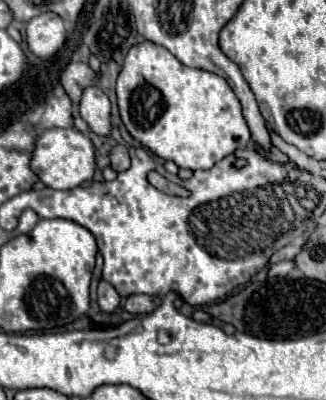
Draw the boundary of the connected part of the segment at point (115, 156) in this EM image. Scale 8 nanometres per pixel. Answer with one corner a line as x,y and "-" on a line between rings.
123,145
113,147
113,151
111,151
109,157
111,157
111,167
113,167
117,173
127,171
127,167
131,167
131,159
129,159
127,147
123,147

